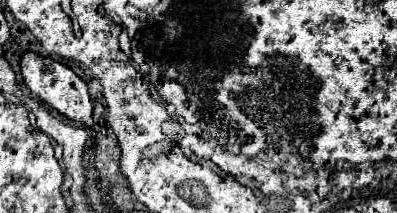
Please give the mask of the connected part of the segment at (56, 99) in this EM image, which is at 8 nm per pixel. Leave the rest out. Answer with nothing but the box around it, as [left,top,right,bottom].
[21,52,93,126]

